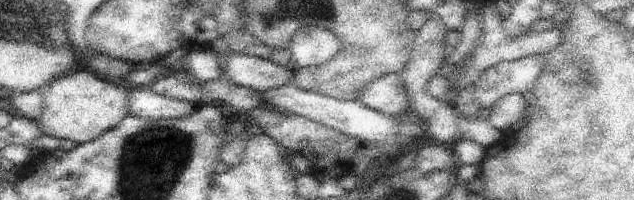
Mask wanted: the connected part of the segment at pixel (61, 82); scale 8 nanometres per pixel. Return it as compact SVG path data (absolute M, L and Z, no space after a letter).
M93 69L67 73L45 89L43 109L39 111L35 125L41 135L67 139L75 141L77 145L83 145L101 137L109 129L115 129L115 125L119 125L119 121L129 115L129 95L131 93L127 89L109 83Z

